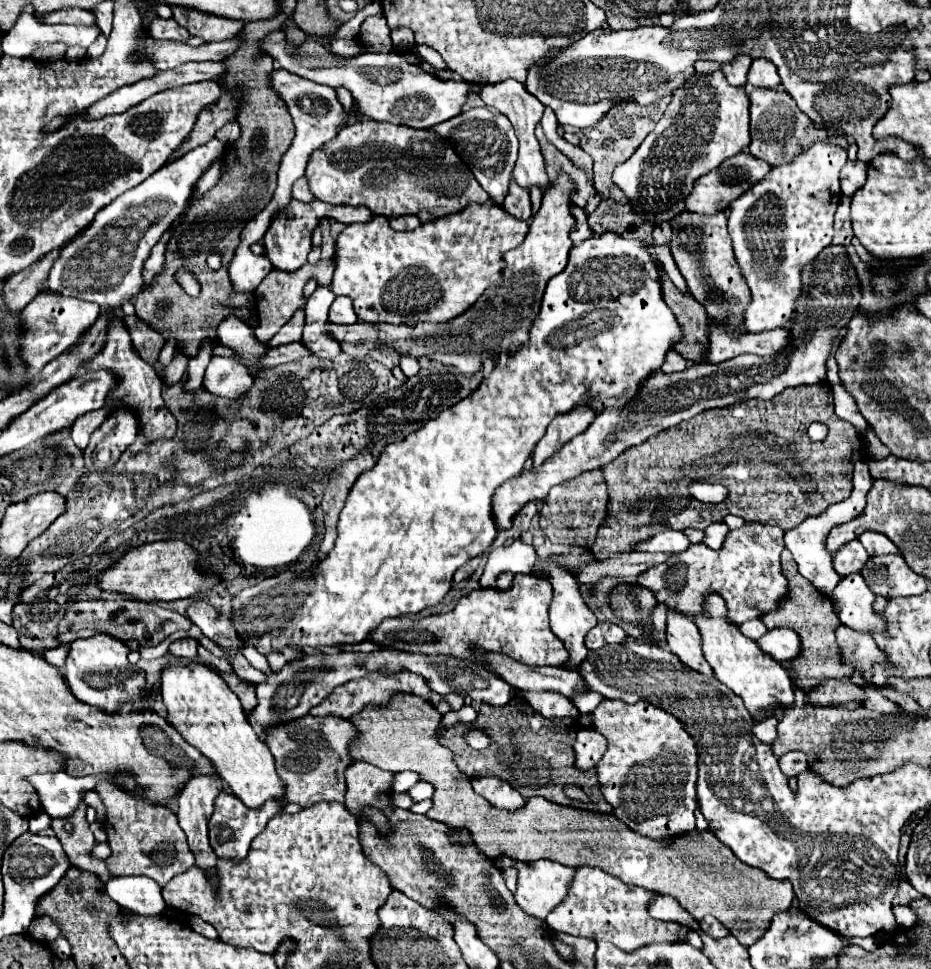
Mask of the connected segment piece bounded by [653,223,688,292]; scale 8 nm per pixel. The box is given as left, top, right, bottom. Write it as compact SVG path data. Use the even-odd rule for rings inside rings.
M654 223L653 237L655 240L655 253L657 254L658 261L662 263L664 271L679 290L683 292L687 291L688 288L685 279L681 275L670 250L666 245L667 239L662 233L661 224Z

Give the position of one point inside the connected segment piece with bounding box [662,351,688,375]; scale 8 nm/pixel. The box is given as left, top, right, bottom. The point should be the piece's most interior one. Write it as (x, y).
(675, 363)

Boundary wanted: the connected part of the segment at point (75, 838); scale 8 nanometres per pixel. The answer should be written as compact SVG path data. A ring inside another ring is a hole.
M82 803L80 809L76 809L76 813L72 813L72 817L68 817L68 823L72 825L72 831L66 831L64 823L58 823L56 837L60 837L64 851L68 851L68 859L72 861L72 865L78 869L88 869L90 873L96 873L102 881L108 881L110 873L106 869L106 863L90 859L90 849L96 843L96 839L94 839L92 831L88 829L86 803Z

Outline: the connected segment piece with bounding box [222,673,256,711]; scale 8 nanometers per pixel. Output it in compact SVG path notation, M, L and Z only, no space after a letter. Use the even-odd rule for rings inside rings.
M224 673L222 677L224 677L224 681L230 685L230 689L238 695L238 699L242 701L244 711L248 711L252 705L256 705L256 691L254 691L252 685L242 683L236 675L226 675L226 673Z

